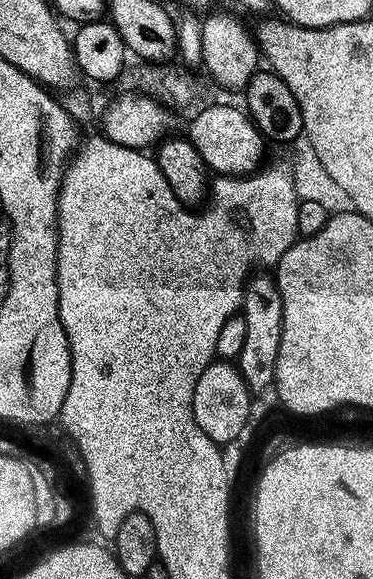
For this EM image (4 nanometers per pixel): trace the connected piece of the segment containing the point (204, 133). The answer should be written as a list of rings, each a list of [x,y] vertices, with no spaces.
[[[211,104],[205,107],[190,122],[185,134],[189,142],[195,144],[206,167],[216,175],[240,177],[242,174],[254,173],[262,165],[265,139],[250,121],[248,113],[239,106]]]

